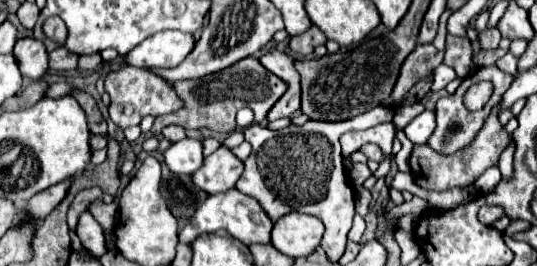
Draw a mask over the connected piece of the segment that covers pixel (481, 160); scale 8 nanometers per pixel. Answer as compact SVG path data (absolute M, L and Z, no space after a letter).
M494 108L492 114L488 116L488 120L484 122L482 130L474 138L474 142L452 156L440 156L432 148L428 148L426 144L414 146L412 156L410 156L410 170L412 170L414 182L424 190L436 190L436 192L444 192L444 190L452 190L452 188L466 188L478 176L482 176L490 166L498 166L500 154L504 152L504 148L510 142L512 142L512 138L504 130L504 126L498 122L498 110Z

